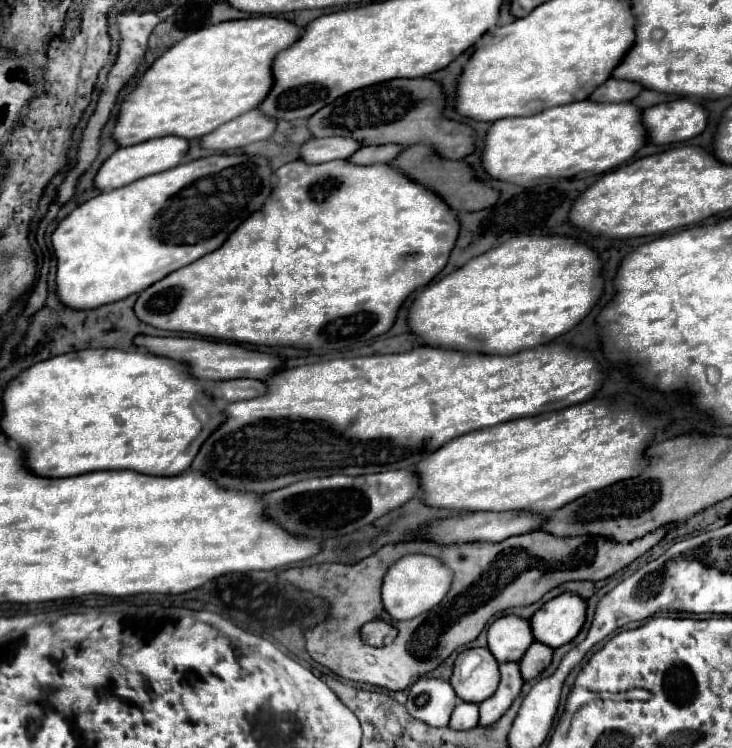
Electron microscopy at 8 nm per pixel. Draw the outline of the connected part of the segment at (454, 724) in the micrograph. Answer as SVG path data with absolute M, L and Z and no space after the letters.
M461 702L455 706L451 714L449 726L455 730L469 730L479 724L479 704L473 702Z

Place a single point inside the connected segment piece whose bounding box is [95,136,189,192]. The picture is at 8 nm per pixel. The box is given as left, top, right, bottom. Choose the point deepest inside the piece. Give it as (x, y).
(128, 164)

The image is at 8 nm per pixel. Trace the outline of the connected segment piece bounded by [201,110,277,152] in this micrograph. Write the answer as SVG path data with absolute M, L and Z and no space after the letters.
M251 110L223 126L219 126L215 132L201 138L201 146L225 152L233 148L247 146L257 140L269 138L277 128L275 120L269 120L269 116L261 116L261 110Z

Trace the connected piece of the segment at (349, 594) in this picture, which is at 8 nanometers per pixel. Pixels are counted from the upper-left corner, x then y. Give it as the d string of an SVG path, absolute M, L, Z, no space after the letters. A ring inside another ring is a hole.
M679 522L665 524L663 528L657 528L645 538L637 538L633 542L613 542L603 536L553 536L543 530L511 536L503 542L469 542L455 546L413 540L387 544L357 564L289 568L279 576L293 586L309 590L331 602L331 620L305 632L307 652L315 662L327 666L345 680L367 682L387 690L405 690L417 680L417 676L437 668L453 650L473 642L495 614L513 606L533 604L545 592L569 580L603 580L649 552L669 530L677 526ZM407 554L429 554L445 562L445 566L453 570L453 584L439 606L417 618L399 622L383 608L381 584L395 560ZM377 618L399 630L397 638L389 646L375 648L361 640L361 626Z

